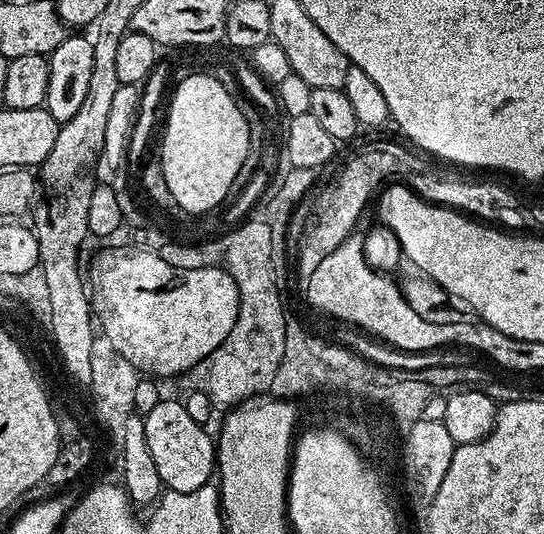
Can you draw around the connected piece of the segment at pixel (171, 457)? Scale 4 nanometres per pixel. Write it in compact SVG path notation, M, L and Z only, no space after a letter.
M168 397L161 398L148 415L143 416L146 429L146 445L150 445L150 457L154 457L154 466L158 468L158 477L167 490L178 493L190 493L199 487L209 486L214 475L216 447L214 439L207 434L205 427L198 425L190 413L186 413L183 402L176 403Z

